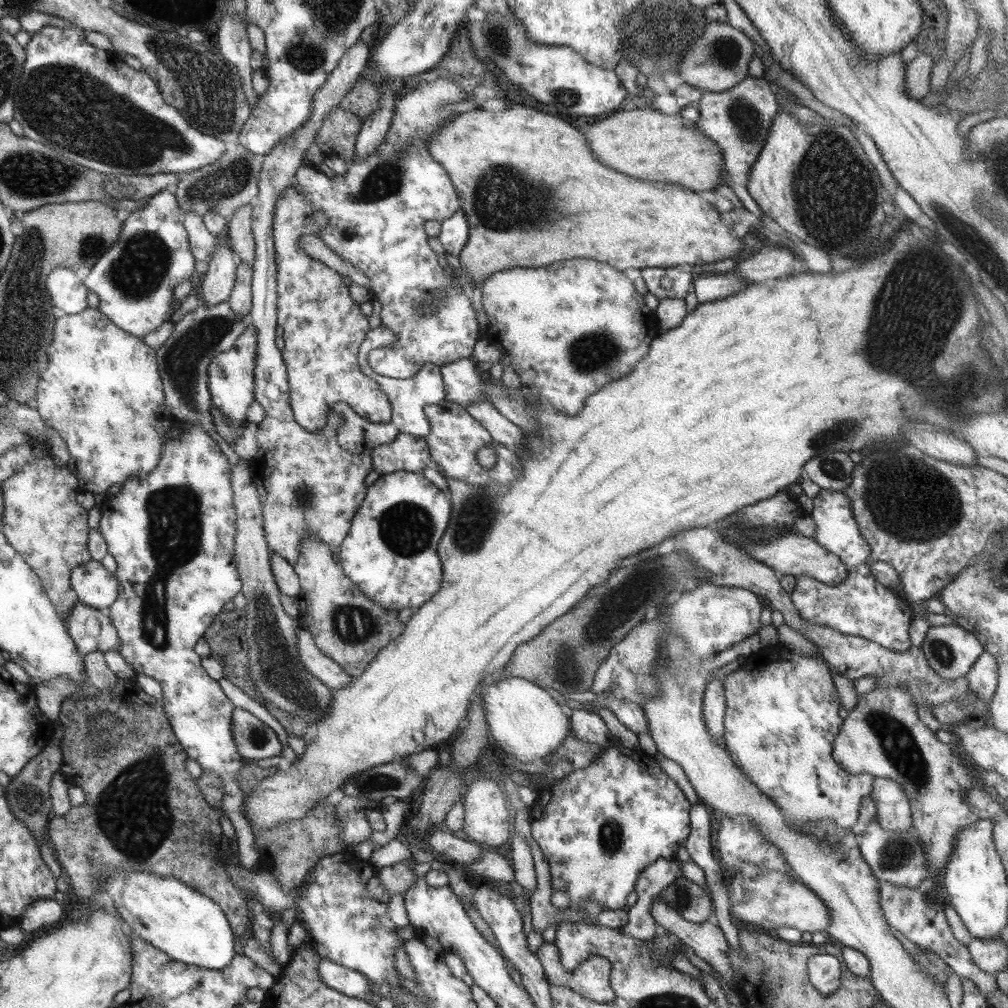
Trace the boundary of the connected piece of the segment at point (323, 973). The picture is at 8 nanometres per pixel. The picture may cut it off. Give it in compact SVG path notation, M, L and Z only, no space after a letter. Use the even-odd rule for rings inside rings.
M323 958L319 962L319 977L328 986L339 990L350 998L363 999L364 996L376 991L376 988L364 975L327 958Z

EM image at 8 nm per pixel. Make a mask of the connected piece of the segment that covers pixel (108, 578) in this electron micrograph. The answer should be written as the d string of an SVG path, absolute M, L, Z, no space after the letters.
M95 560L76 566L71 574L71 586L81 603L100 611L115 605L120 593L119 579Z

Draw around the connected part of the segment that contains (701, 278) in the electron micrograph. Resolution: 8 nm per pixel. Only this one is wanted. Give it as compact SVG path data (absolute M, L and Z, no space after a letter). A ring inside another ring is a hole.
M701 274L693 282L699 304L722 300L738 294L746 285L736 275Z

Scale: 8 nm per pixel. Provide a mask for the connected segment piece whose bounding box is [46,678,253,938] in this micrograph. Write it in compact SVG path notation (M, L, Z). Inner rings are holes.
M118 678L114 688L101 690L97 696L80 701L64 701L56 721L63 726L64 731L60 742L63 759L60 771L65 774L71 786L80 786L83 789L85 803L73 806L65 815L52 814L46 838L62 868L70 877L70 888L76 898L88 898L100 893L101 882L116 871L142 871L159 874L161 877L174 877L219 903L235 931L236 938L242 938L253 922L250 920L243 892L219 864L218 841L214 841L212 845L210 832L219 831L219 816L187 771L187 752L175 737L163 705L145 694L135 684L135 680ZM107 710L118 714L120 722L115 742L109 742L113 748L109 748L107 756L101 756L92 752L92 739L85 735L89 730L89 717Z

